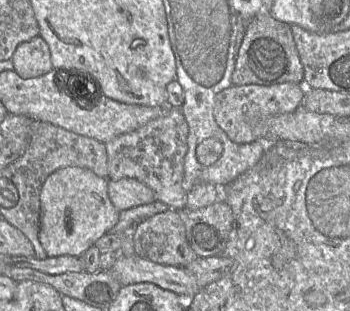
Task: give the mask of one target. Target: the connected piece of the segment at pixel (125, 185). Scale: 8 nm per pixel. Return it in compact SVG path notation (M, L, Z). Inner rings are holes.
M131 178L109 180L108 195L114 207L120 212L157 200L152 189Z

